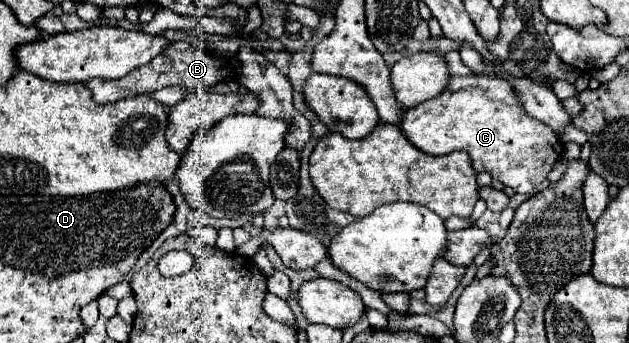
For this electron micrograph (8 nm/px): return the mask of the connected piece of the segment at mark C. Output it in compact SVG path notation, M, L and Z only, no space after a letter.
M492 75L452 77L448 87L432 101L408 109L400 129L416 149L428 155L466 151L478 173L492 173L494 179L512 187L516 193L532 193L546 179L564 149L548 125L524 113L512 87Z

